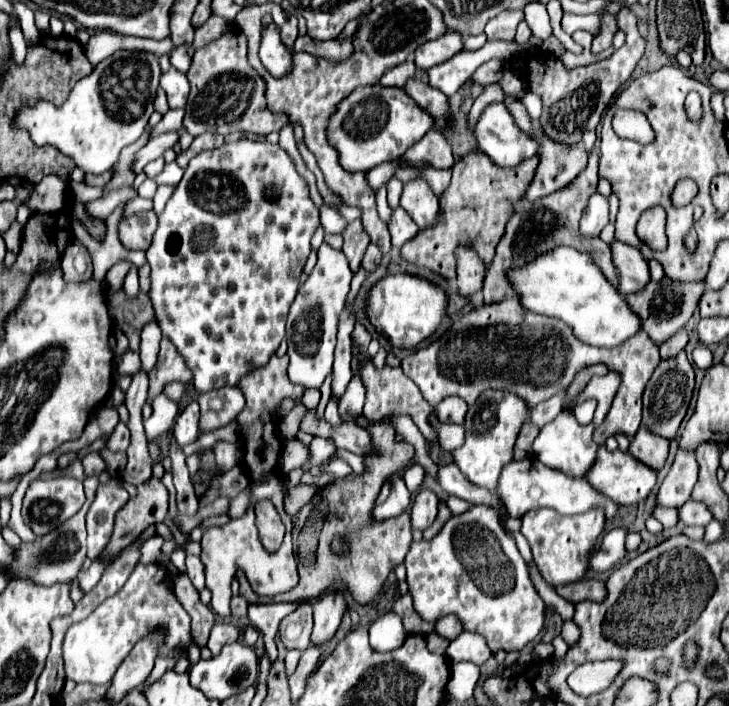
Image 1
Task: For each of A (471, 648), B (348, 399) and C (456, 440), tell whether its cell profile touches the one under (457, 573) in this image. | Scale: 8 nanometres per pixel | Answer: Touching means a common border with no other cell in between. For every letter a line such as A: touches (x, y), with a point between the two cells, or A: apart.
A: touches (482, 637)
B: apart
C: apart

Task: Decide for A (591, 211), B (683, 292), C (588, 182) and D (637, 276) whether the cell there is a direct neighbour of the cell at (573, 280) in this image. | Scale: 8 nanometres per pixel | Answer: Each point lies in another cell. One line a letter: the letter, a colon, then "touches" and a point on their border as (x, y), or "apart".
A: apart
B: touches (635, 313)
C: touches (552, 249)
D: touches (621, 293)

